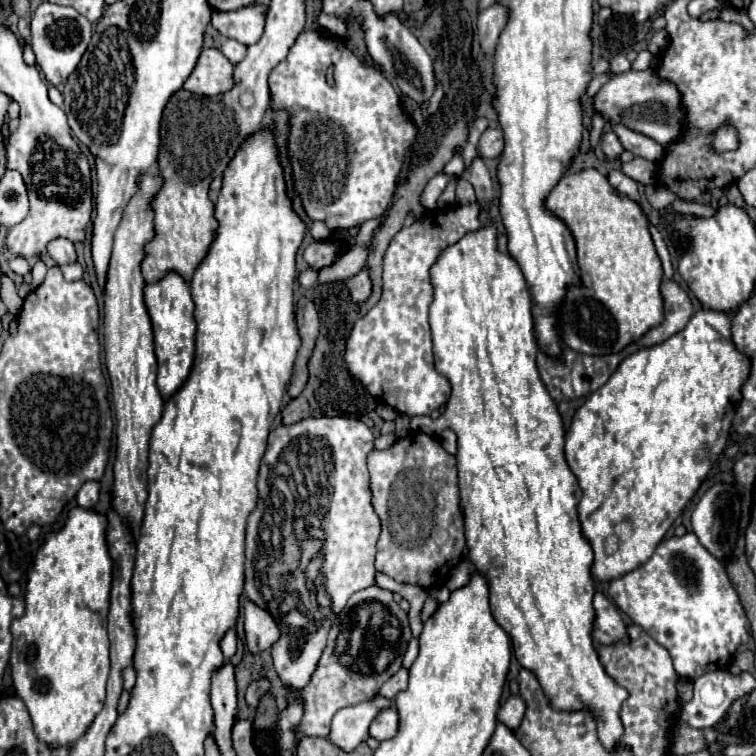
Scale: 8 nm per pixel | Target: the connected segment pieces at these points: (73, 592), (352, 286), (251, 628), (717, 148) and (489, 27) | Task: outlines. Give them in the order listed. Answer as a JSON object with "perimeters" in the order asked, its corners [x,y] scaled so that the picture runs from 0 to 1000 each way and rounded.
{"perimeters":[[[[95,672],[82,701],[66,704],[48,733],[34,772],[34,810],[16,823],[16,899],[32,926],[45,968],[69,989],[95,987],[138,934],[143,868],[143,783],[148,738],[140,722],[140,683]]],[[[481,354],[476,362],[458,370],[458,378],[460,378],[463,392],[466,392],[468,399],[487,397],[489,386],[492,386],[492,373],[489,373],[489,365],[487,365],[487,354]]],[[[331,794],[323,796],[323,836],[325,854],[333,865],[349,862],[370,844],[370,833],[360,820],[360,815]]],[[[958,164],[958,169],[950,169],[942,180],[942,198],[944,201],[966,201],[979,193],[979,185],[974,180],[974,169],[968,164]]],[[[653,5],[632,19],[632,48],[640,71],[653,69],[659,48],[669,34],[669,26],[672,26],[672,13],[664,5]]]]}

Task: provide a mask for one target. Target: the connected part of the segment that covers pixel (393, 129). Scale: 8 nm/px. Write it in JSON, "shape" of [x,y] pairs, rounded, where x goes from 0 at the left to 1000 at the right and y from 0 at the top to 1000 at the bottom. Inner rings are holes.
{"shape":[[[405,40],[394,48],[392,58],[384,63],[384,71],[378,74],[378,79],[373,79],[354,101],[354,114],[357,114],[357,143],[360,146],[376,146],[381,148],[381,172],[384,172],[384,180],[381,180],[381,209],[384,209],[384,220],[386,220],[386,238],[389,238],[389,254],[397,259],[399,265],[399,275],[405,280],[405,286],[410,291],[426,291],[437,304],[460,304],[460,302],[474,302],[479,299],[484,291],[492,291],[492,288],[500,288],[511,280],[511,275],[516,272],[519,267],[519,259],[521,259],[521,251],[524,251],[524,238],[526,238],[526,230],[532,225],[532,212],[534,212],[534,204],[537,198],[545,193],[548,188],[548,180],[550,180],[550,167],[548,161],[537,153],[537,148],[532,146],[529,140],[529,130],[521,119],[521,114],[511,106],[511,101],[492,90],[492,87],[481,87],[471,74],[468,69],[447,50],[447,48],[426,48],[421,45],[418,40]],[[423,77],[437,77],[437,87],[442,87],[442,114],[437,114],[431,108],[431,93],[423,90]]]}

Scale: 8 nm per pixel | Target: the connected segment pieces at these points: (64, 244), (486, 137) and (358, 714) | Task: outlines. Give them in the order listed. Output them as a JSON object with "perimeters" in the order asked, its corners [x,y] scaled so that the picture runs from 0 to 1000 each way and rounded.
{"perimeters":[[[[74,315],[63,323],[63,336],[74,344],[77,352],[82,349],[95,349],[101,347],[101,333],[98,333],[98,323],[87,315]]],[[[643,169],[632,188],[632,201],[638,209],[659,209],[667,198],[667,183],[661,169]]],[[[497,921],[487,929],[476,929],[460,937],[452,937],[444,942],[439,952],[437,979],[450,987],[455,995],[466,995],[476,981],[484,979],[484,966],[489,955],[511,937],[516,937],[519,929],[508,921]]]]}

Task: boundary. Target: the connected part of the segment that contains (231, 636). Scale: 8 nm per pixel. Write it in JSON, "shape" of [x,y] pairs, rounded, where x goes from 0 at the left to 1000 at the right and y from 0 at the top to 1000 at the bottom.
{"shape":[[[302,833],[302,836],[299,836],[299,844],[291,849],[291,854],[294,854],[296,870],[304,873],[304,870],[312,865],[312,836],[310,836],[310,833]]]}

